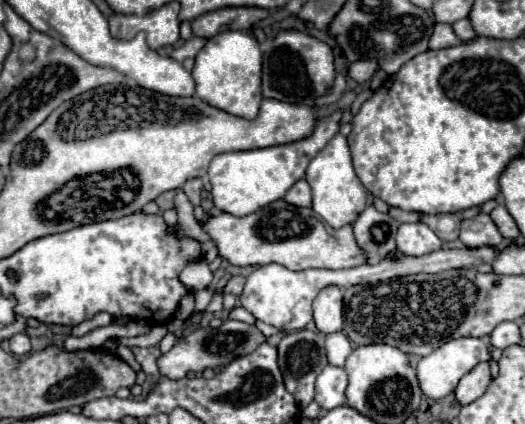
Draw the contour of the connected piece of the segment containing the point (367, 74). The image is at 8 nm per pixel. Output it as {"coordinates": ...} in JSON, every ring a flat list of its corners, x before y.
{"coordinates":[[360,60,360,62,350,64,348,74,352,80,356,80,356,84,364,84,372,78,374,70,376,70,376,60]]}

